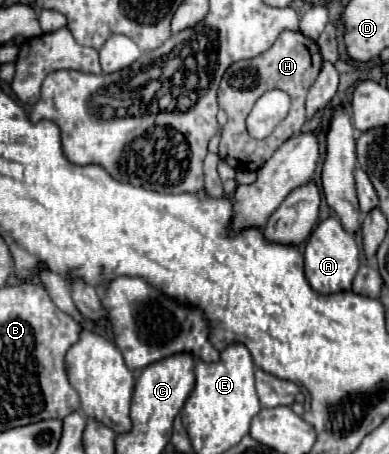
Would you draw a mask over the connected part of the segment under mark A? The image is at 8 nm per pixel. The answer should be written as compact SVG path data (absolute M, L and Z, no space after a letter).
M336 216L322 220L316 230L310 234L306 250L304 250L304 272L310 286L320 294L342 292L352 286L352 278L356 276L360 266L360 248L352 234L348 234Z

